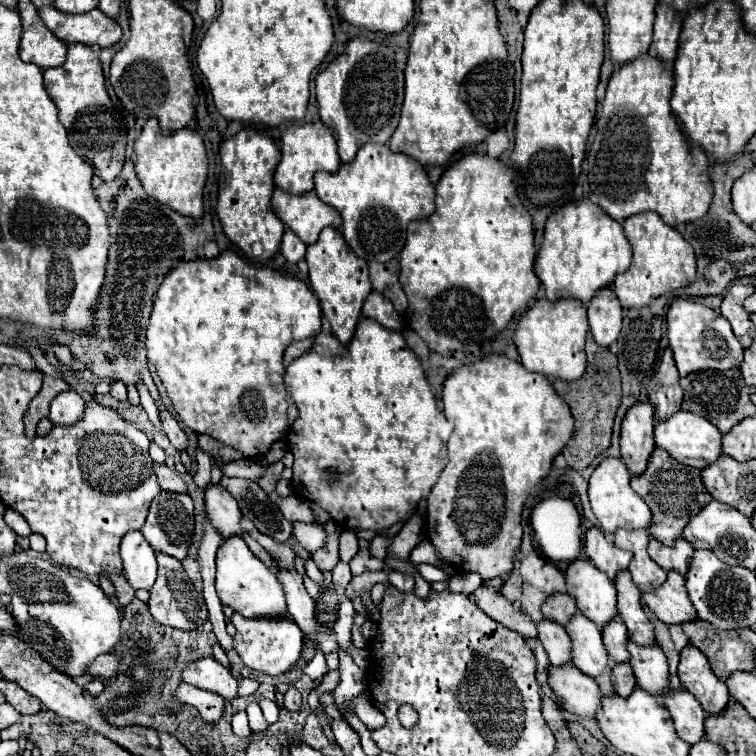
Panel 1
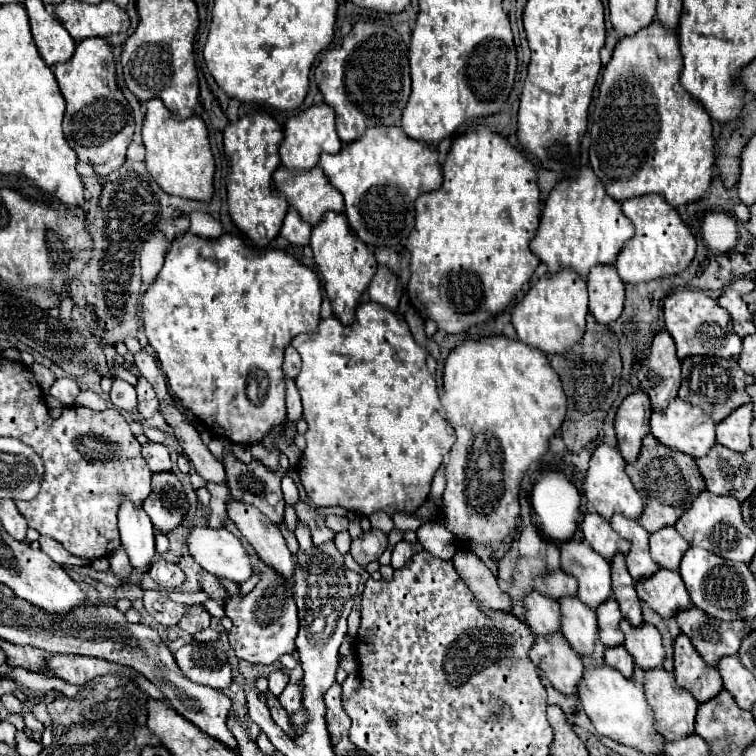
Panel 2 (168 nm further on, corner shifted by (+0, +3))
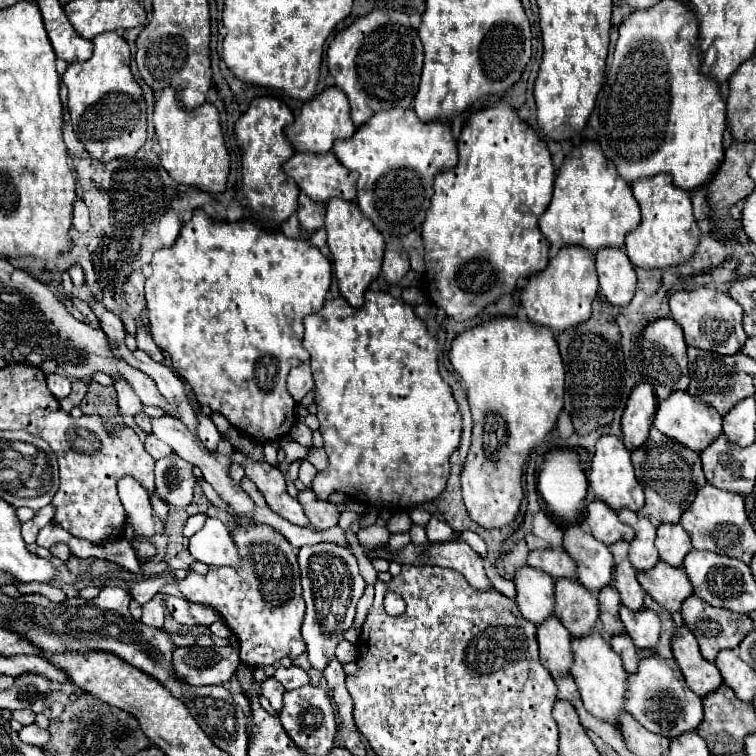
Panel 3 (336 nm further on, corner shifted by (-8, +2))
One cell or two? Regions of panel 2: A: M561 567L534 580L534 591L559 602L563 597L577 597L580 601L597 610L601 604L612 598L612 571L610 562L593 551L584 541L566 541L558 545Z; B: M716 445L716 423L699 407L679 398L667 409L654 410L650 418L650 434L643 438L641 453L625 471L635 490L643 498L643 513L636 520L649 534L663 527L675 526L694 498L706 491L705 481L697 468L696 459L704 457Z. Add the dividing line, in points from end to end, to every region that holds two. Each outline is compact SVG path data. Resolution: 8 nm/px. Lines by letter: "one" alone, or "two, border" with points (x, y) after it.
A: two, border (559, 568), (577, 581), (576, 596)
B: two, border (649, 434), (652, 434), (662, 444), (671, 446), (695, 459)

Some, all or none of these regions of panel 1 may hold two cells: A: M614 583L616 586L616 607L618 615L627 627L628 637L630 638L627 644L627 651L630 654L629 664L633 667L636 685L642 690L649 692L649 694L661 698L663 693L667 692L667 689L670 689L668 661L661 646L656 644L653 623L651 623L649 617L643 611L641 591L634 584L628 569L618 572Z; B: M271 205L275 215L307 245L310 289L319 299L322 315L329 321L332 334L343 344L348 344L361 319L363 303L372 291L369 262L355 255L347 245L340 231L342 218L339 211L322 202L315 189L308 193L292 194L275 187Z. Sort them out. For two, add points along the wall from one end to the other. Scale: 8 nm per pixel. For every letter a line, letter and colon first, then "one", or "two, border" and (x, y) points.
A: two, border (630, 640), (640, 645), (655, 643)
B: two, border (339, 229), (326, 226), (320, 232), (318, 238), (307, 245)

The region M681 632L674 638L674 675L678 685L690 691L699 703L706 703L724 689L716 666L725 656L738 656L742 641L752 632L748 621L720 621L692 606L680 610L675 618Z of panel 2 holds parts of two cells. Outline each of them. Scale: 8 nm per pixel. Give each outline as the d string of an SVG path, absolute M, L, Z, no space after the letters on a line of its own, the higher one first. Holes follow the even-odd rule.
M694 606L680 610L674 619L703 661L712 667L725 656L738 656L742 641L752 632L748 621L720 621Z
M683 633L674 638L674 675L678 685L690 691L699 703L706 703L724 689L716 667L703 661Z

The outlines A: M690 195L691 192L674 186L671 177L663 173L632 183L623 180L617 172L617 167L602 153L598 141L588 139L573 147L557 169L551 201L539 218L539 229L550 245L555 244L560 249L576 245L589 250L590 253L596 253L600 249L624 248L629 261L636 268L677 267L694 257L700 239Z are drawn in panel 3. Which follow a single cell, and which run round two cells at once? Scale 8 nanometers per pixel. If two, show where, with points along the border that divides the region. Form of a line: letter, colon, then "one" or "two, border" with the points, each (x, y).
A: two, border (631, 183), (631, 191), (639, 207), (640, 219), (636, 227), (625, 237), (623, 247)

